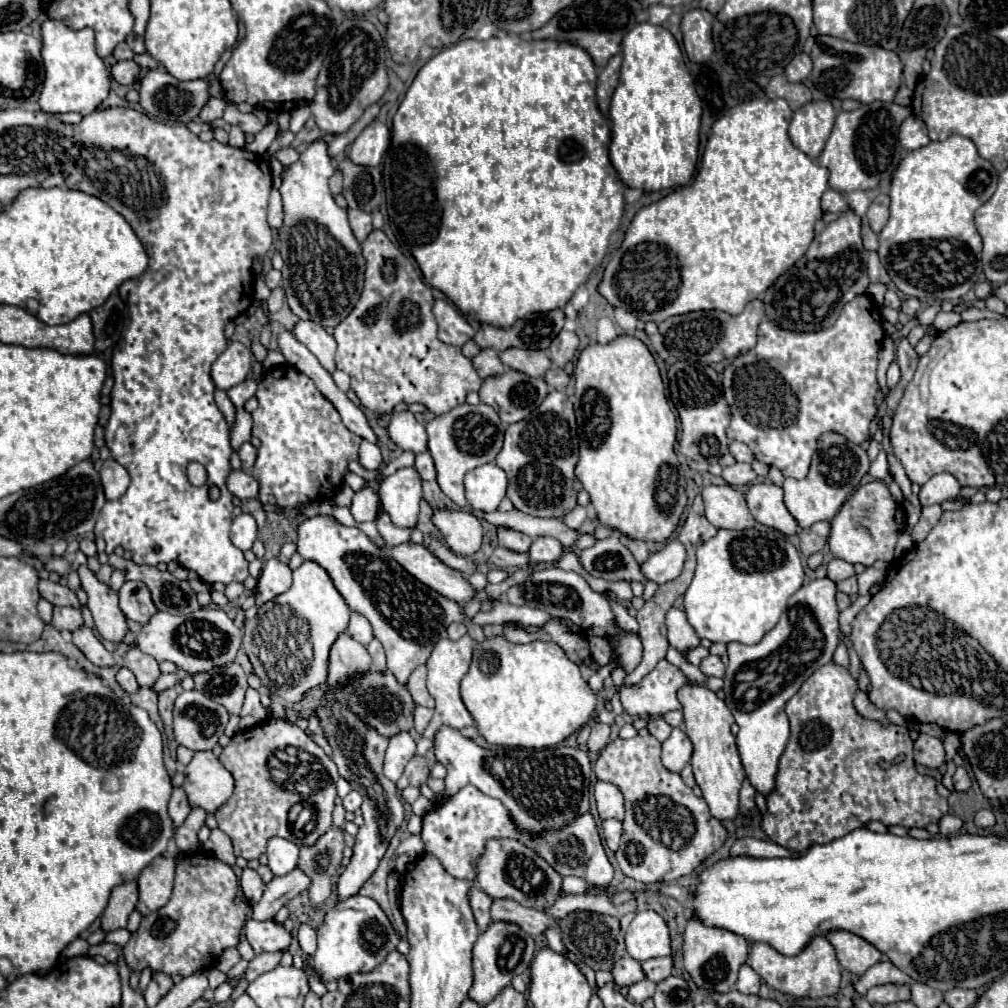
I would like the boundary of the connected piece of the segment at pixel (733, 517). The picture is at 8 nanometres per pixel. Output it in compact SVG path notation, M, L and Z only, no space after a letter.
M730 484L724 486L706 486L702 490L706 518L716 528L728 528L728 530L746 530L756 524L752 518L746 498L740 490L732 488Z

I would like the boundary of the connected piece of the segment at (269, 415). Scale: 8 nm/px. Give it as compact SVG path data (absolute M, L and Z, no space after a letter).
M282 364L278 368L268 370L260 384L258 384L258 408L252 412L252 434L260 438L260 448L256 456L256 464L252 470L252 478L258 482L258 500L270 502L278 506L278 512L286 518L298 516L298 506L320 500L320 498L334 498L338 488L344 482L344 476L350 472L348 462L358 460L358 450L362 438L352 434L344 424L330 400L322 396L322 392L316 388L316 384L296 370L294 366Z

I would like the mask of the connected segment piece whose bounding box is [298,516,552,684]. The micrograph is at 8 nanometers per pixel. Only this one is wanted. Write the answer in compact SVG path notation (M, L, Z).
M314 516L298 526L298 554L304 560L312 560L320 564L328 576L332 578L336 590L346 600L352 612L358 612L368 618L372 624L374 636L382 642L386 652L388 670L396 676L400 684L406 684L408 670L424 664L440 638L446 638L446 628L452 622L464 624L502 624L502 622L522 622L544 626L552 620L552 616L538 608L514 606L506 600L498 600L492 604L492 610L482 610L474 618L466 618L460 606L436 590L428 588L412 574L408 574L394 558L380 550L370 538L358 528L346 528L338 524L330 516Z

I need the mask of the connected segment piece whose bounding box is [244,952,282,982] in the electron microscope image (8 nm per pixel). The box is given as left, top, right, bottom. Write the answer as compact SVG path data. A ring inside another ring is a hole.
M272 952L272 954L258 954L250 964L248 964L248 970L244 974L244 978L248 982L256 980L260 974L264 972L270 972L274 970L278 964L280 964L280 958L282 958L282 952Z

